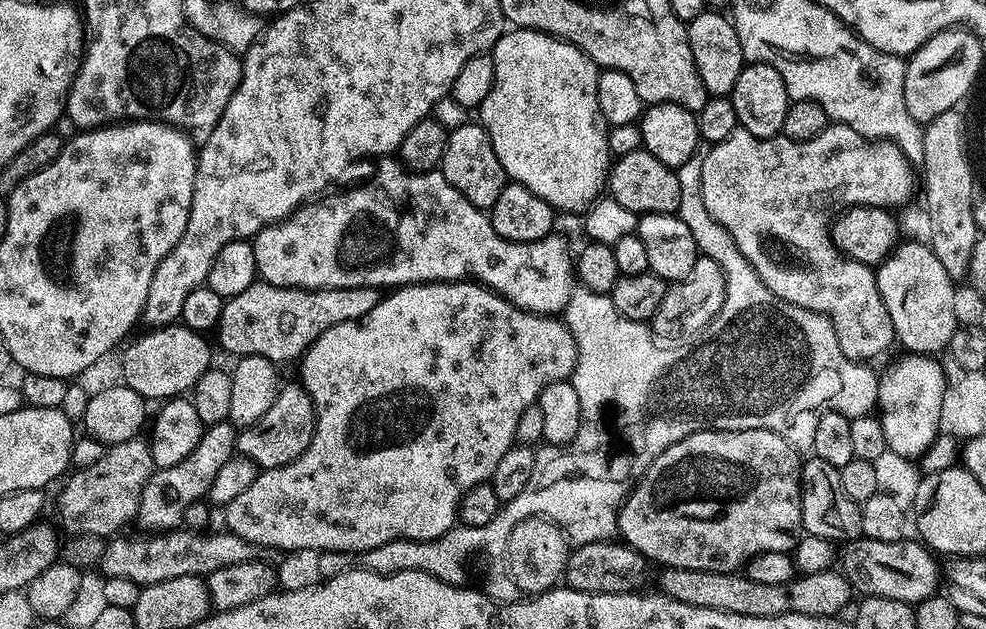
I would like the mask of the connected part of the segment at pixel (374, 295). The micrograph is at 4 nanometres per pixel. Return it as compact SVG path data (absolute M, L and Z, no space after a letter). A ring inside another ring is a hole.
M257 282L246 286L242 294L229 296L224 301L222 318L214 329L214 336L232 355L261 356L277 366L287 360L299 361L304 351L330 326L342 326L342 322L360 320L362 314L370 314L382 299L378 288L327 288L310 290L305 288L283 288Z

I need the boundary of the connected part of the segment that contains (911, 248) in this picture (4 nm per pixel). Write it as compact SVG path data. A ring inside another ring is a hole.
M897 243L891 254L875 269L875 291L890 314L890 322L896 331L896 340L912 354L937 354L947 349L950 338L957 330L956 288L946 274L942 262L927 243Z

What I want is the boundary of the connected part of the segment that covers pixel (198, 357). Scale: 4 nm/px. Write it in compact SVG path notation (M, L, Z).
M179 322L156 326L148 331L152 332L138 337L136 341L133 339L123 349L124 361L120 364L121 370L124 371L123 383L148 402L163 402L191 393L194 382L198 382L198 378L202 378L204 371L213 363L212 352L204 341L207 339Z

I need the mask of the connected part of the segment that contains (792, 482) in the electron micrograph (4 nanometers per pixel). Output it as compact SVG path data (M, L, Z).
M730 430L729 432L695 432L662 450L658 458L649 466L644 475L636 481L625 501L618 509L616 526L623 543L638 550L653 565L664 568L685 568L686 570L714 570L715 572L735 572L747 564L751 556L760 552L786 552L795 549L796 541L802 535L802 510L800 509L800 469L802 460L797 449L791 448L782 437L770 430Z

